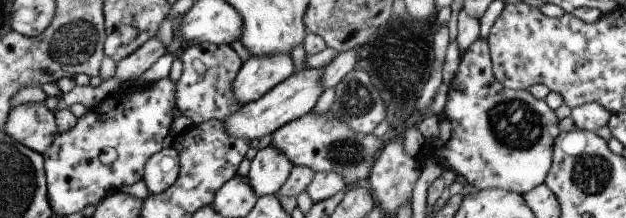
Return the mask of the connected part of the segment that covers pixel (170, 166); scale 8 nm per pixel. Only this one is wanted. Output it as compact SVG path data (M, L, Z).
M168 144L163 149L152 154L142 168L142 181L149 195L162 193L174 184L178 178L179 162L177 149Z

